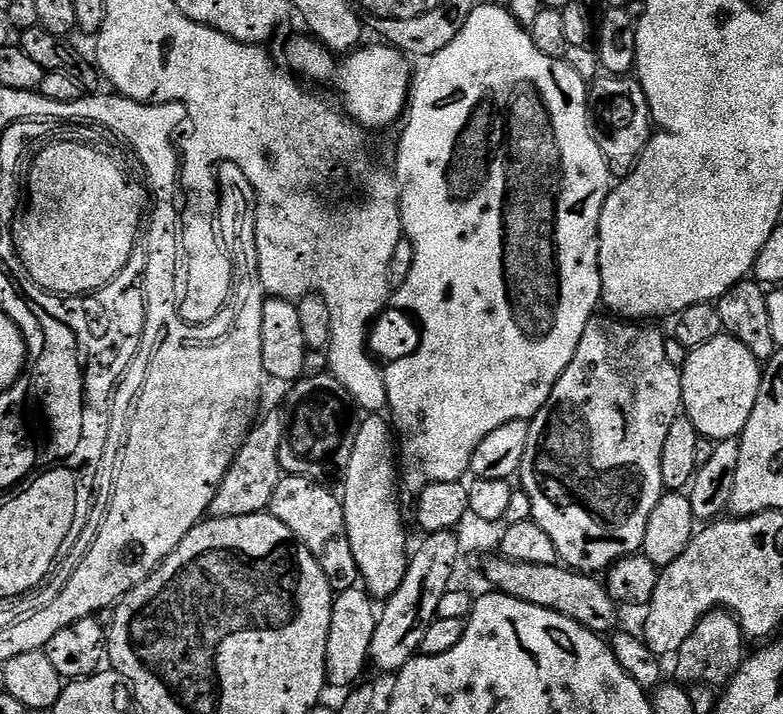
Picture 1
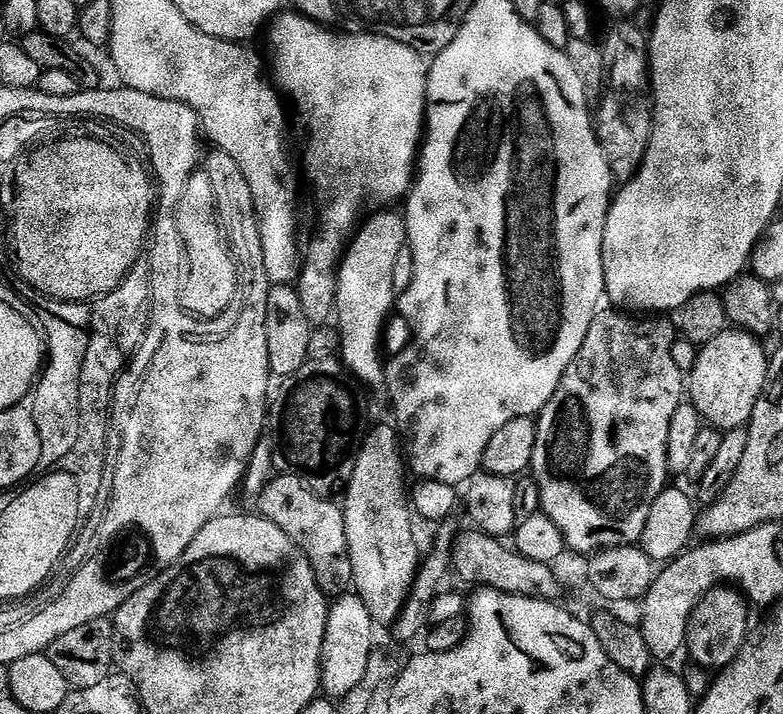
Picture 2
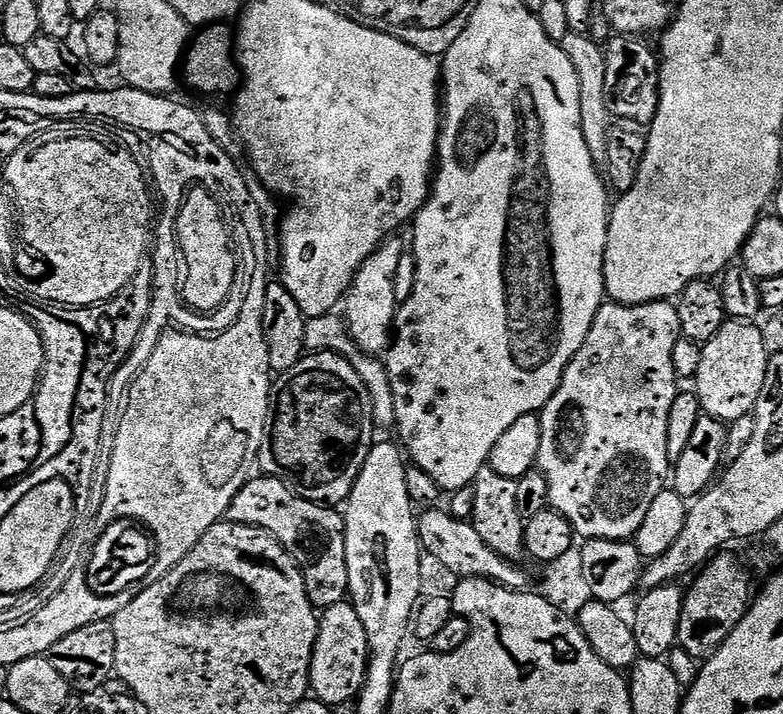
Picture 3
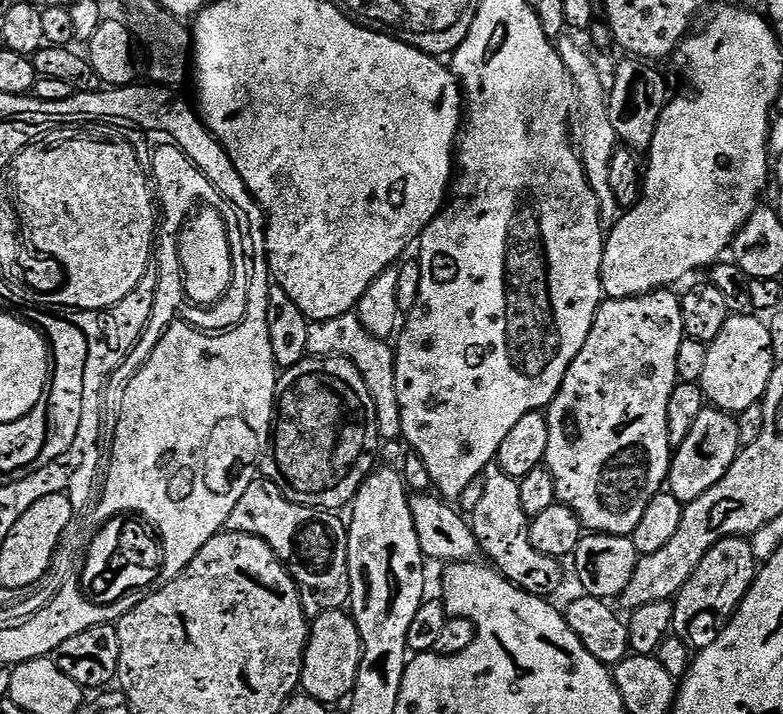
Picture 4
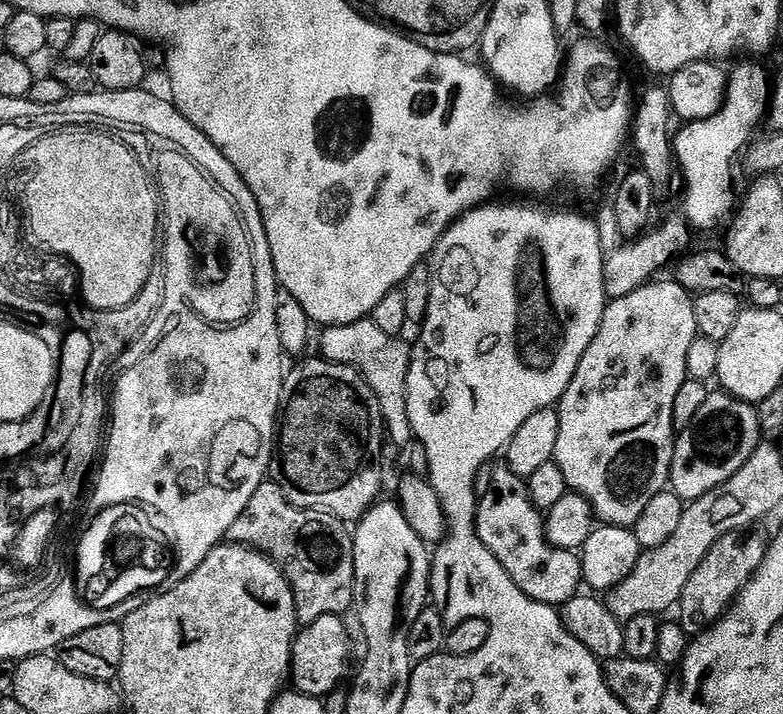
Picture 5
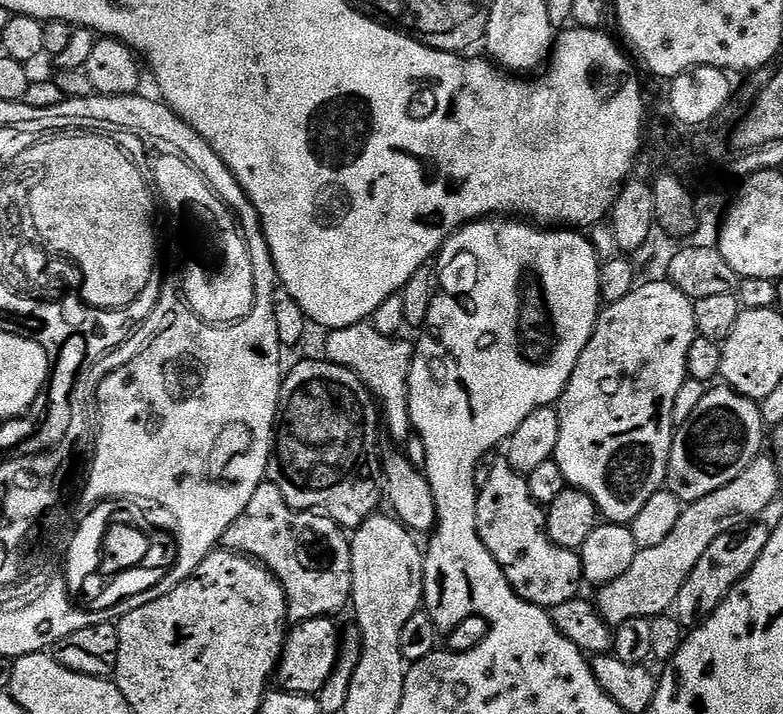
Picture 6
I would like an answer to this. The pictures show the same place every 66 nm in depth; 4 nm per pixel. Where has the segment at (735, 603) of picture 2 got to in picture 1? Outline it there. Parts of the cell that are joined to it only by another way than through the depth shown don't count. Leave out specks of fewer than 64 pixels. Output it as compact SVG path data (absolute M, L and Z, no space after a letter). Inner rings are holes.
M713 610L708 612L694 626L690 638L682 642L679 652L675 653L677 681L685 685L717 684L723 686L740 671L746 659L746 637L735 616L727 610Z

